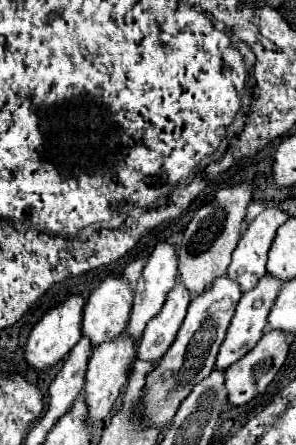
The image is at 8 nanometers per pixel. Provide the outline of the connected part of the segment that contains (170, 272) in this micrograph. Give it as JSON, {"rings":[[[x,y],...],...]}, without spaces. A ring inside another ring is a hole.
{"rings":[[[159,242],[153,250],[153,254],[149,256],[143,274],[137,282],[137,290],[135,290],[135,298],[133,298],[133,308],[131,308],[131,318],[127,322],[127,328],[123,330],[125,336],[133,338],[133,340],[141,340],[141,334],[147,326],[147,322],[159,314],[159,310],[165,304],[167,294],[175,288],[177,284],[177,256],[175,256],[175,246],[171,246],[169,242]]]}

